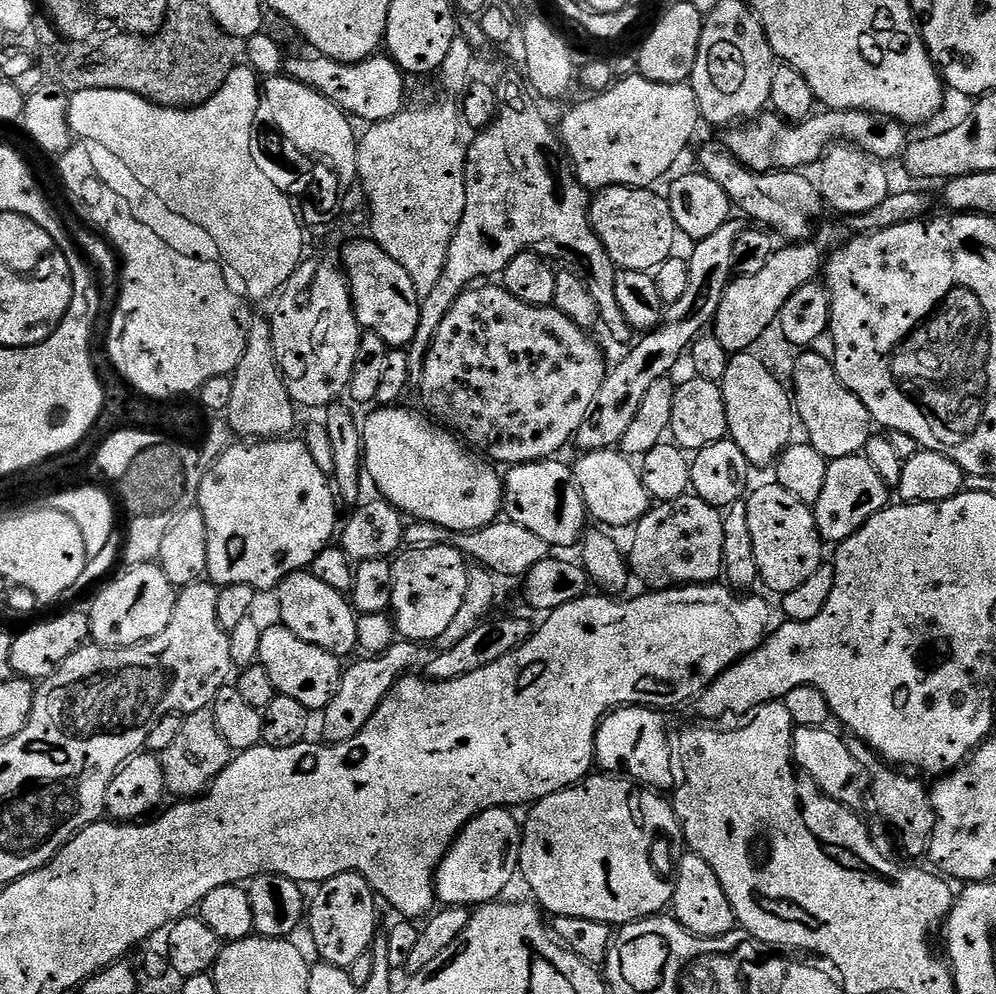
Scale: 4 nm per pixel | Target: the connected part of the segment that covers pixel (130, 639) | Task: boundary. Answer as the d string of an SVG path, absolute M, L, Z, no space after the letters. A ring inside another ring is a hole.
M159 563L128 566L124 570L93 598L92 608L87 609L91 639L102 648L125 648L146 642L162 634L174 614L178 592Z

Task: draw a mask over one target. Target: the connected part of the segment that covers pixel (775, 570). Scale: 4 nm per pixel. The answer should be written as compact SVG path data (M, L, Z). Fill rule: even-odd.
M769 482L747 497L750 538L754 538L754 558L758 558L760 580L772 592L783 594L802 586L814 570L825 563L825 541L820 539L815 511L803 504L790 490Z

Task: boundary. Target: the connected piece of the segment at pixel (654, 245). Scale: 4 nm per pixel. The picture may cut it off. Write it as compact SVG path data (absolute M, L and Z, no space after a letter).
M605 188L590 200L592 228L617 269L655 273L677 251L678 229L667 199L652 188Z

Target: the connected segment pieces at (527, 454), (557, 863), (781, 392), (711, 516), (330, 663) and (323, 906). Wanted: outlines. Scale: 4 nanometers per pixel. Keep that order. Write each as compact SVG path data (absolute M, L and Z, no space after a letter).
M484 282L479 286L469 286L456 299L454 306L450 306L450 314L446 314L446 318L442 318L442 326L438 326L438 334L434 334L434 342L426 354L424 373L418 378L420 396L424 399L425 406L433 413L428 412L444 428L451 430L460 440L467 442L477 453L483 454L489 461L495 462L497 465L515 466L529 464L535 460L547 460L560 454L560 451L570 444L576 435L578 426L582 426L598 390L602 390L602 382L606 375L604 352L588 335L589 333L585 329L579 328L573 320L566 318L566 314L559 312L555 306L522 302L496 282Z
M589 774L574 786L558 790L546 798L536 801L527 809L528 821L525 819L522 824L522 835L520 838L520 872L522 880L528 883L528 888L533 892L535 903L545 913L552 916L569 916L570 918L586 918L594 922L602 922L613 926L633 924L635 920L644 920L648 916L659 916L671 905L673 885L656 869L652 861L652 851L656 848L660 836L666 839L677 839L678 825L676 823L676 811L672 809L667 799L663 800L659 791L653 790L637 781L629 780L619 774Z
M751 351L737 352L729 359L722 387L730 439L746 454L749 465L775 465L794 440L794 400L789 389Z
M689 494L657 503L635 524L632 534L632 553L626 556L630 572L635 579L645 580L649 589L710 584L721 579L724 516L710 502Z
M275 627L263 629L258 663L270 674L270 682L274 682L279 695L294 698L294 702L302 702L310 710L324 709L340 685L341 661L310 642L302 642L290 629Z
M343 872L334 878L323 881L315 889L316 897L311 897L306 908L306 928L312 931L312 944L321 961L325 964L333 964L339 968L348 969L355 960L369 955L372 943L376 940L378 929L376 929L376 904L378 897L372 887L356 872Z

